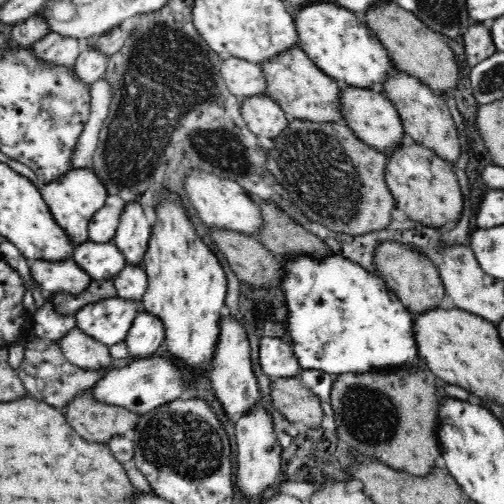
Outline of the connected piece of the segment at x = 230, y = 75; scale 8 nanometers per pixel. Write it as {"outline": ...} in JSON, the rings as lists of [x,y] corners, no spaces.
{"outline":[[[224,55],[220,73],[228,90],[239,99],[267,92],[266,79],[259,64],[252,64],[243,58]]]}

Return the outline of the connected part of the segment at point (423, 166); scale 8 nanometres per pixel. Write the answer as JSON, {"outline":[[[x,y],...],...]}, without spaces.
{"outline":[[[405,139],[388,155],[384,176],[397,208],[412,221],[438,228],[446,222],[458,222],[462,217],[464,198],[453,167],[428,147]]]}

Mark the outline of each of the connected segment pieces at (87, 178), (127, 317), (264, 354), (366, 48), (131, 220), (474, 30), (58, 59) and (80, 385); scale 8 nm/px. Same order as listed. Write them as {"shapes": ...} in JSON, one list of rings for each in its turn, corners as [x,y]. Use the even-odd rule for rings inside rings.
{"shapes":[[[[87,166],[77,169],[71,168],[54,183],[44,183],[44,186],[40,186],[40,193],[56,223],[60,225],[60,228],[64,229],[64,233],[68,233],[68,239],[74,242],[76,246],[88,242],[88,223],[91,221],[92,216],[105,206],[108,196],[107,189],[98,175]]],[[[117,296],[84,305],[76,314],[76,323],[84,334],[112,346],[126,340],[133,320],[142,312],[142,302]]],[[[262,338],[259,346],[259,363],[262,371],[266,373],[271,379],[276,378],[292,378],[300,376],[302,368],[298,363],[296,355],[294,355],[294,349],[292,349],[292,342],[288,344],[281,338]]],[[[334,1],[312,2],[292,12],[298,44],[320,70],[341,85],[381,92],[382,84],[396,68],[388,57],[388,51],[361,15],[342,8]]],[[[136,201],[126,203],[116,229],[113,244],[126,257],[126,263],[140,265],[150,242],[151,226],[143,207]]],[[[470,22],[462,35],[466,60],[470,66],[490,58],[497,51],[492,42],[490,29],[483,23]]],[[[50,32],[32,44],[32,53],[48,65],[72,68],[81,52],[78,39]]],[[[36,336],[26,344],[22,362],[15,371],[17,372],[19,379],[22,381],[22,384],[26,387],[27,394],[29,394],[29,396],[36,400],[44,401],[55,408],[60,408],[60,412],[65,415],[67,404],[74,397],[77,397],[83,390],[94,386],[100,378],[104,378],[106,372],[110,369],[114,369],[115,367],[122,366],[126,363],[127,361],[113,360],[111,368],[99,369],[98,371],[96,371],[96,369],[81,369],[80,367],[68,362],[68,359],[64,356],[59,343],[54,343],[54,341],[44,341],[40,339],[40,337]]]]}

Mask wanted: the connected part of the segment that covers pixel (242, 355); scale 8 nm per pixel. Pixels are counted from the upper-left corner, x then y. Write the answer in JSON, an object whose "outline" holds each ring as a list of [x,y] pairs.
{"outline":[[[232,315],[221,316],[215,352],[208,374],[211,388],[225,414],[236,421],[242,413],[247,413],[261,399],[261,396],[256,373],[252,367],[250,343],[246,337],[246,329],[242,328],[241,322],[232,318]]]}

